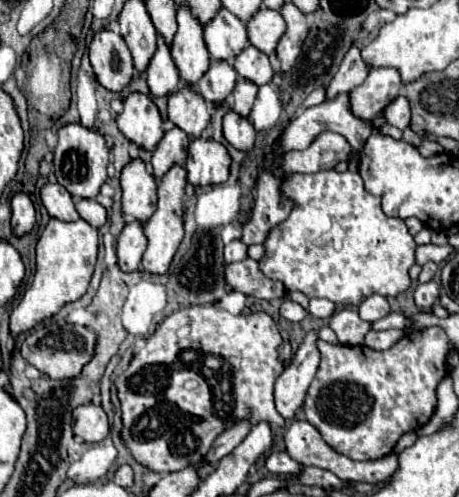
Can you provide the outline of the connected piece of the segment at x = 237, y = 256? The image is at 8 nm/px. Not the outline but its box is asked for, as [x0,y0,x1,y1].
[224,240,248,264]

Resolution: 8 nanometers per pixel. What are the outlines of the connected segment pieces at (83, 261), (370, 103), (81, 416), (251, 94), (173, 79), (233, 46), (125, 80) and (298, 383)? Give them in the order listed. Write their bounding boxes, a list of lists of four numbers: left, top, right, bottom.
[[10,218,98,336],[350,68,402,120],[74,404,108,442],[232,78,258,118],[146,36,180,96],[204,8,248,60],[90,30,134,92],[274,330,320,420]]

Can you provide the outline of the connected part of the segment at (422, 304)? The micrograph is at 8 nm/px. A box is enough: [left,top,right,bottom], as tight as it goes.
[414,282,440,312]

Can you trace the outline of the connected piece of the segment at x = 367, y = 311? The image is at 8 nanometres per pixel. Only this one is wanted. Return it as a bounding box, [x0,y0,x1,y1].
[358,294,390,322]

